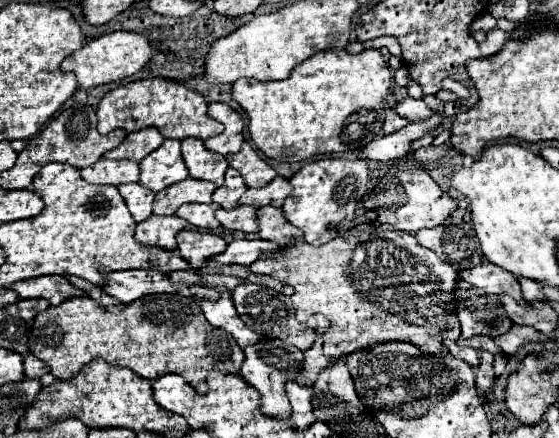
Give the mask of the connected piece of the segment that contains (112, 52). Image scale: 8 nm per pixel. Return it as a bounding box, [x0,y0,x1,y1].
[62,31,152,89]

